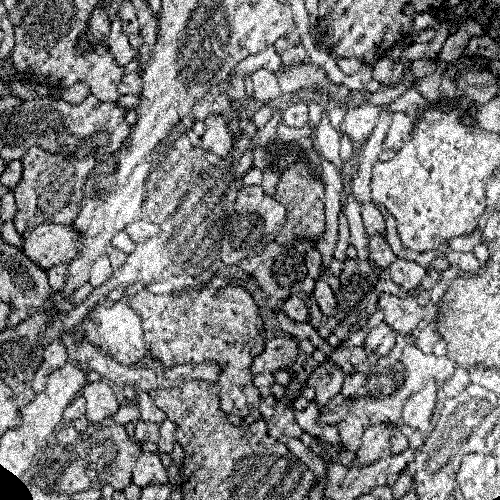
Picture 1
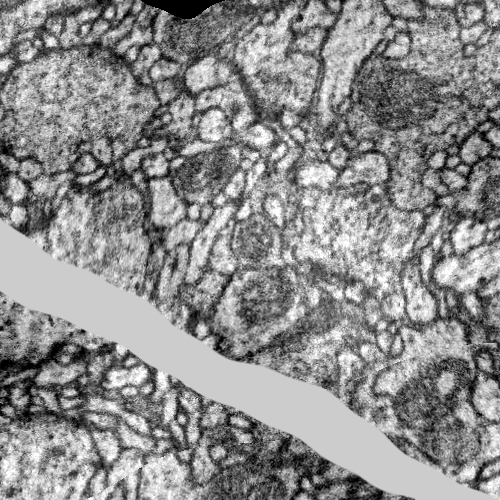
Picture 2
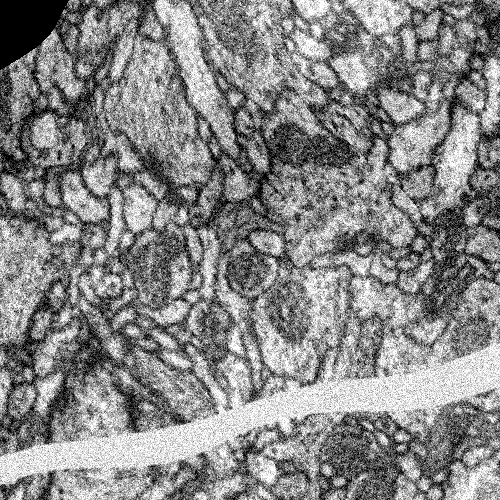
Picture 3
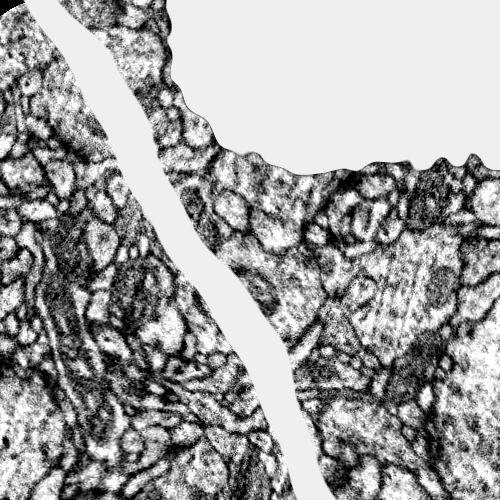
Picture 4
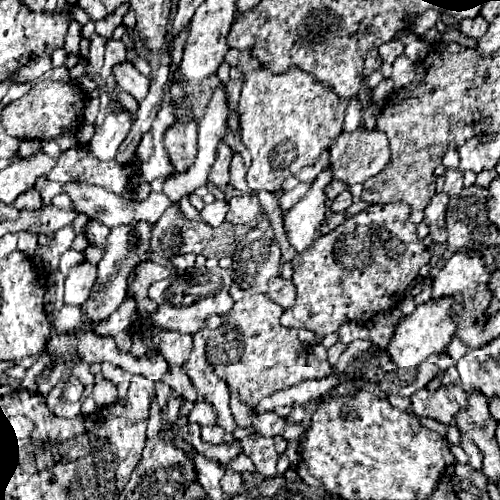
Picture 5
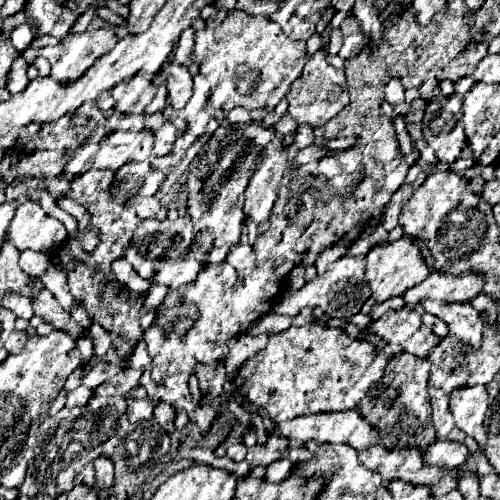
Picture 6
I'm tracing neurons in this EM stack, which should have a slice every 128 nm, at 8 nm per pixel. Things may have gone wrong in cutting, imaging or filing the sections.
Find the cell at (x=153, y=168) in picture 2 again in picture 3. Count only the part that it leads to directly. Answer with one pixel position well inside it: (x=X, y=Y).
(x=111, y=286)

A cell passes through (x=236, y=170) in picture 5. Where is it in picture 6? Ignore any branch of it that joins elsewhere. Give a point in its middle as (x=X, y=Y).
(x=185, y=47)

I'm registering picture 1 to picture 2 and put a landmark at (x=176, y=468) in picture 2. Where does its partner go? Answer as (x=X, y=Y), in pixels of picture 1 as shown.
(x=276, y=36)

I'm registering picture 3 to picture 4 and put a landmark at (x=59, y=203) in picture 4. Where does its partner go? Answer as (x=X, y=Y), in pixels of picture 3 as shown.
(x=134, y=232)

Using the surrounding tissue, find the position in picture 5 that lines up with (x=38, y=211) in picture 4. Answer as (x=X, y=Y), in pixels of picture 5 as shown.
(x=178, y=179)

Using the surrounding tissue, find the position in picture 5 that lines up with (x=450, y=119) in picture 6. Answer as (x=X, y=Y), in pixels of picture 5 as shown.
(x=468, y=206)

